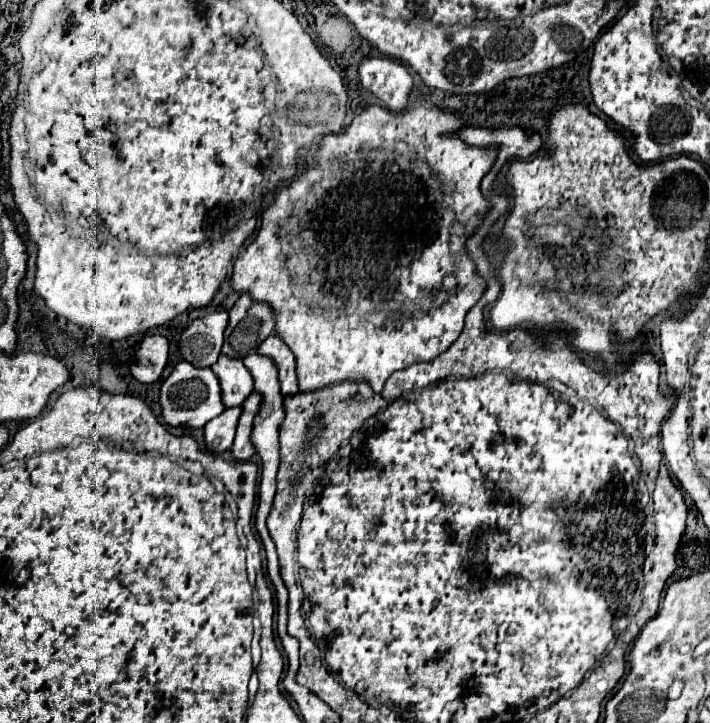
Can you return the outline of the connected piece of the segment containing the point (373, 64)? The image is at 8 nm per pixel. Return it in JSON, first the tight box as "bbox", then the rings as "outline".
{"bbox":[360,57,412,113],"outline":[[[366,57],[360,63],[360,83],[390,111],[400,113],[412,93],[412,75],[402,63],[388,57]]]}

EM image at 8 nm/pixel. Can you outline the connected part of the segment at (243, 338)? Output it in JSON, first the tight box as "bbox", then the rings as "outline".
{"bbox":[222,293,274,357],"outline":[[[242,293],[230,309],[222,353],[230,357],[244,357],[274,331],[274,323],[274,309],[268,303],[252,301],[250,295]]]}

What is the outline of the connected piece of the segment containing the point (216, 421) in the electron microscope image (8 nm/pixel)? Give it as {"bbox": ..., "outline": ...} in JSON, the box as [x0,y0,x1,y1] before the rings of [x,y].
{"bbox":[204,407,242,453],"outline":[[[230,407],[222,415],[218,415],[206,423],[204,439],[206,439],[206,445],[210,451],[224,453],[226,449],[232,447],[234,435],[236,435],[236,425],[238,425],[238,415],[242,415],[242,407]]]}

